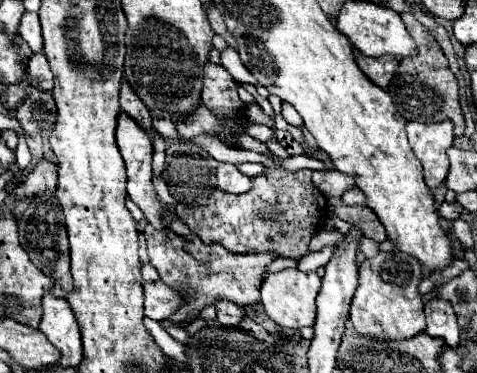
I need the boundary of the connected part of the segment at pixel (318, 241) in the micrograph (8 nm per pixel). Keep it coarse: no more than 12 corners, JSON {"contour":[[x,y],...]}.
{"contour":[[323,228],[313,236],[311,252],[341,240],[339,230]]}

